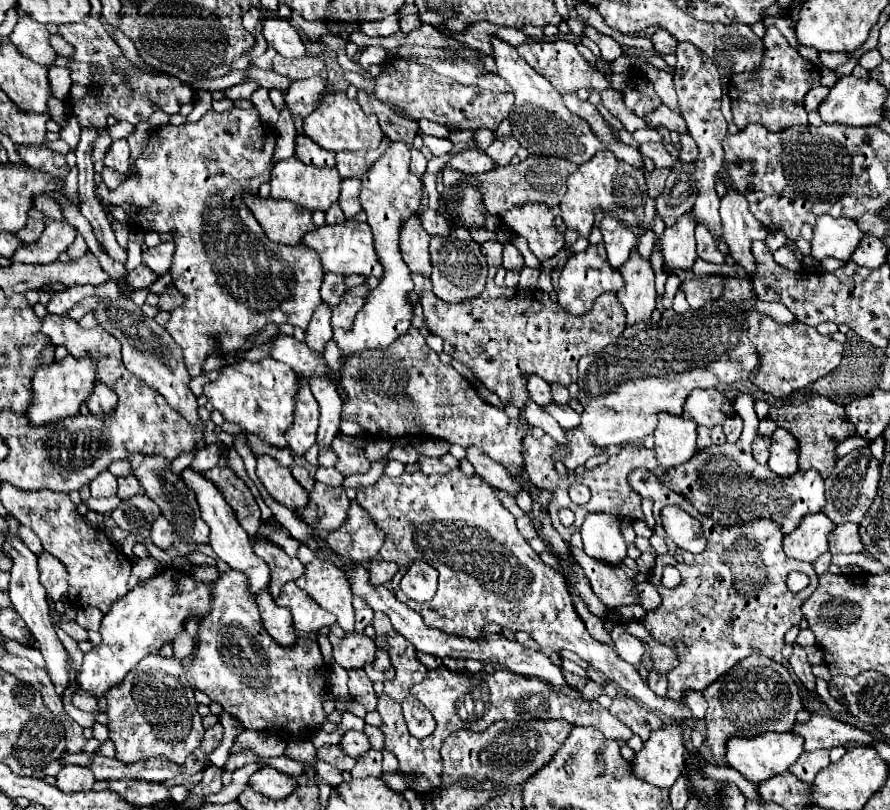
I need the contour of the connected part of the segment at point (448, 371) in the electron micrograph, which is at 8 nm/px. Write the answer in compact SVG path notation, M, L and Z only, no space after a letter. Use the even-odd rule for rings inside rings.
M416 327L400 335L386 349L364 349L342 357L340 379L336 381L320 353L298 343L294 337L274 337L272 357L290 365L302 377L330 377L338 389L344 389L342 419L358 423L368 435L378 439L396 439L404 435L436 437L460 447L480 447L488 457L504 463L512 475L522 471L522 433L520 419L510 419L504 411L484 403L470 383L452 367L440 363L438 355L426 347L426 339Z

